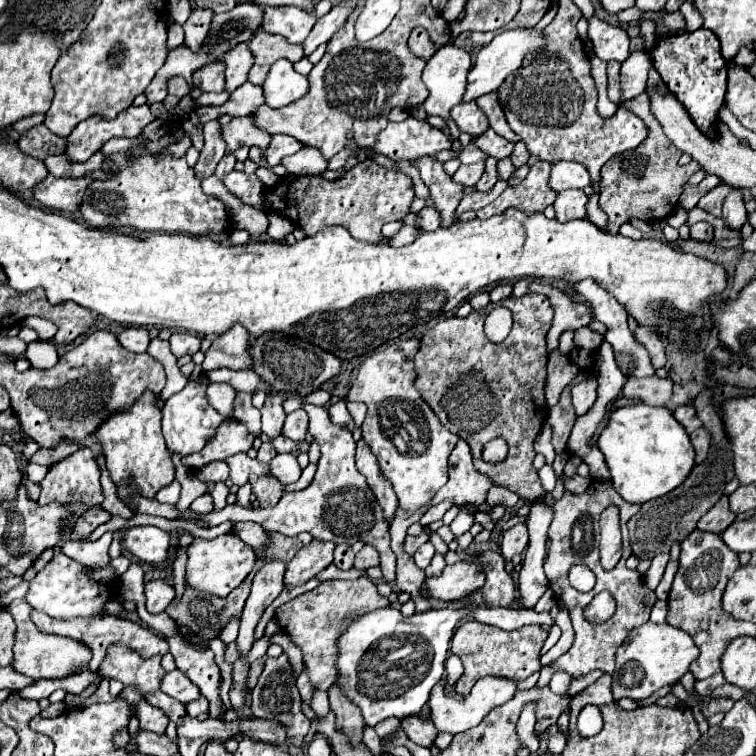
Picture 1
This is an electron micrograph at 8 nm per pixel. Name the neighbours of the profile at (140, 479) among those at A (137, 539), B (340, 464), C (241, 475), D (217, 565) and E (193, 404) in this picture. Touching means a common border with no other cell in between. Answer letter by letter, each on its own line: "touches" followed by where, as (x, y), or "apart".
A: apart
B: touches (139, 495)
C: apart
D: apart
E: touches (162, 432)

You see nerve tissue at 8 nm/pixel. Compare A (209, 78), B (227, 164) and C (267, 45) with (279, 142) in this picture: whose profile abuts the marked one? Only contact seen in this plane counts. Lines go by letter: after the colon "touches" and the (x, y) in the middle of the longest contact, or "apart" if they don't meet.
A: apart
B: apart
C: apart

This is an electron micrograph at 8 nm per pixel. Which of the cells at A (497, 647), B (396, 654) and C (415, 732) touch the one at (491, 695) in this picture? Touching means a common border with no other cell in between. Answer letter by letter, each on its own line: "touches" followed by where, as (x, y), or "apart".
A: touches (491, 675)
B: touches (433, 687)
C: touches (434, 725)

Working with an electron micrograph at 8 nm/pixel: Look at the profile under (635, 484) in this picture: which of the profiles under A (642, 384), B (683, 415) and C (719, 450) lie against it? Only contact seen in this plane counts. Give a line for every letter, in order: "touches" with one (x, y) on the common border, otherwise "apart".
A: touches (650, 405)
B: touches (680, 423)
C: touches (671, 489)

